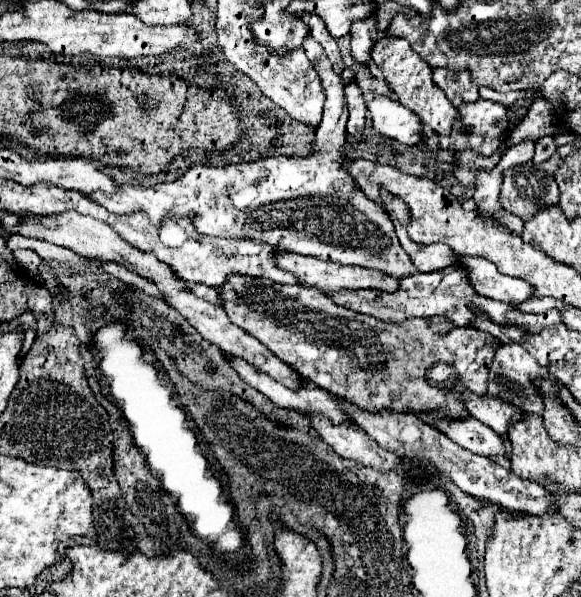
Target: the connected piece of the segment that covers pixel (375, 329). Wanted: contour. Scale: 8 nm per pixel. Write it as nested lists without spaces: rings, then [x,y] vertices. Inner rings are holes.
[[[230,274],[220,288],[220,304],[226,310],[230,322],[240,326],[244,332],[258,338],[274,356],[290,364],[302,378],[346,398],[348,402],[370,410],[370,412],[414,412],[414,414],[438,414],[452,420],[468,418],[468,410],[462,402],[464,390],[474,390],[474,394],[486,394],[486,378],[490,362],[498,352],[498,338],[476,328],[452,328],[446,334],[438,334],[430,328],[428,318],[414,318],[404,324],[386,324],[372,316],[358,314],[338,306],[332,298],[320,294],[314,288],[304,288],[300,284],[280,284],[268,278],[256,278],[246,274]],[[436,362],[446,362],[456,368],[458,378],[448,386],[434,386],[428,382],[426,374]]]

